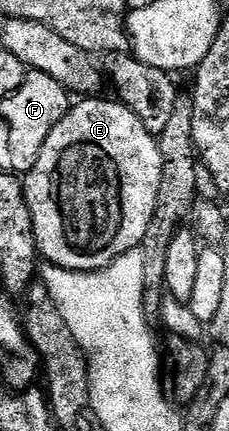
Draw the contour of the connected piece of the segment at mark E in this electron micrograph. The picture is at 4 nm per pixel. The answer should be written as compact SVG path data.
M89 96L78 101L78 106L70 105L69 113L47 136L35 168L23 178L37 253L48 265L64 270L91 272L110 266L119 256L140 247L155 215L164 164L158 139L124 102L105 97Z

